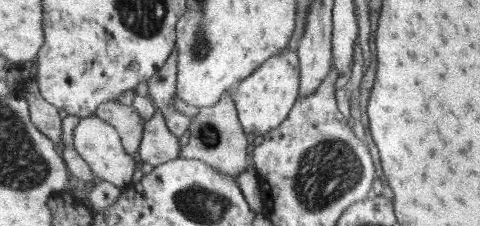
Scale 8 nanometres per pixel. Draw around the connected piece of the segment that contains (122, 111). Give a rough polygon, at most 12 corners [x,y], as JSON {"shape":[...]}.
{"shape":[[105,102],[95,114],[113,125],[137,155],[145,119],[133,105]]}

